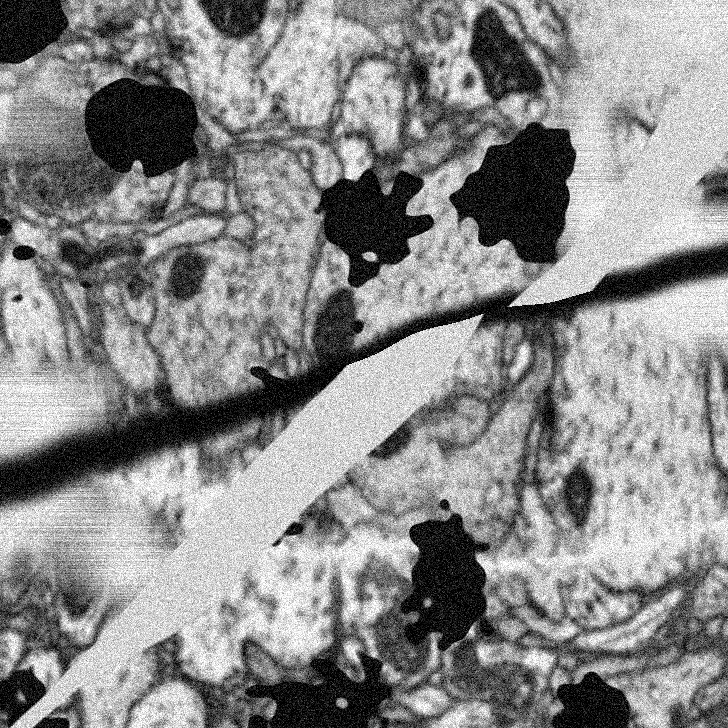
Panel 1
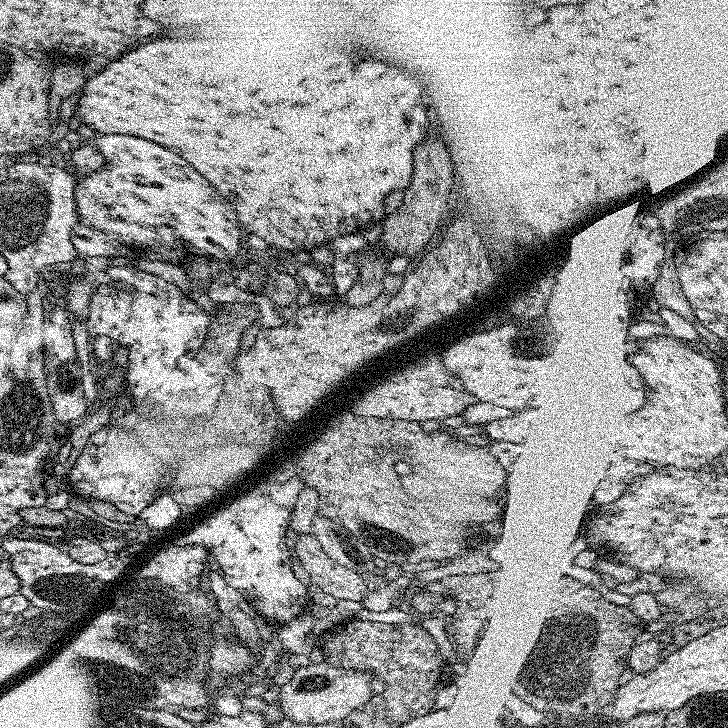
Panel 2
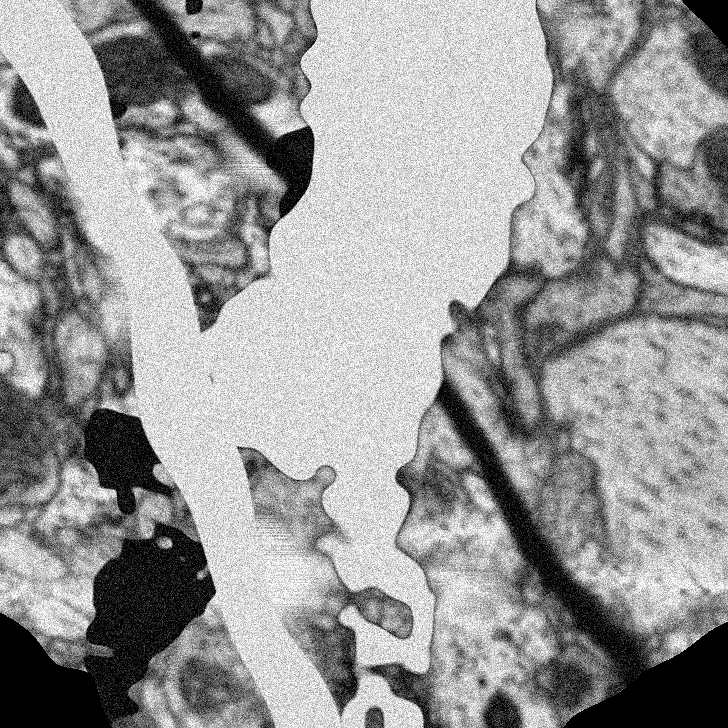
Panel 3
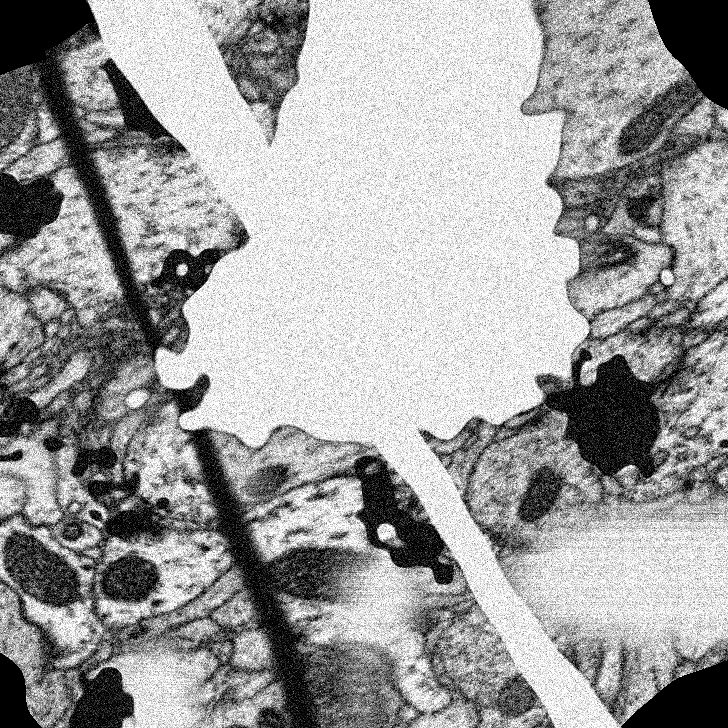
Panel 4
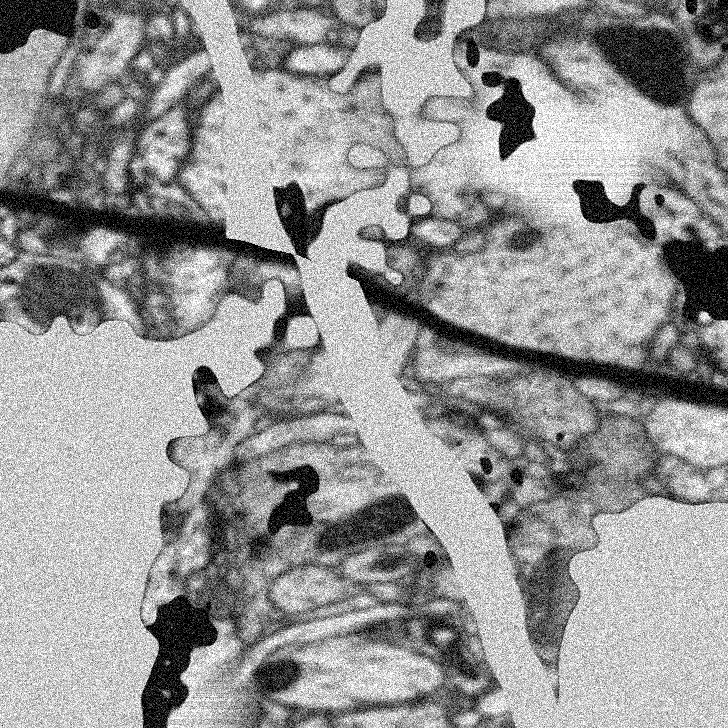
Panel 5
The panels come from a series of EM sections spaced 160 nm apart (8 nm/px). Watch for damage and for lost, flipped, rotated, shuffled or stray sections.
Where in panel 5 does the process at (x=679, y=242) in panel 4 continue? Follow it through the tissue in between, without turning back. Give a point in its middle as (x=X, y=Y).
(x=709, y=432)

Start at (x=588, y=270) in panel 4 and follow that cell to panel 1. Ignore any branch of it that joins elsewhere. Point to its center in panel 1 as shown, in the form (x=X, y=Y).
(x=374, y=107)

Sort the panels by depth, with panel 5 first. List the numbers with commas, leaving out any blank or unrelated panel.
5, 1, 2, 3, 4

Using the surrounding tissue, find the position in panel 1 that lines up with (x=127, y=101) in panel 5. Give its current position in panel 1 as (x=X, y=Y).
(x=679, y=628)

